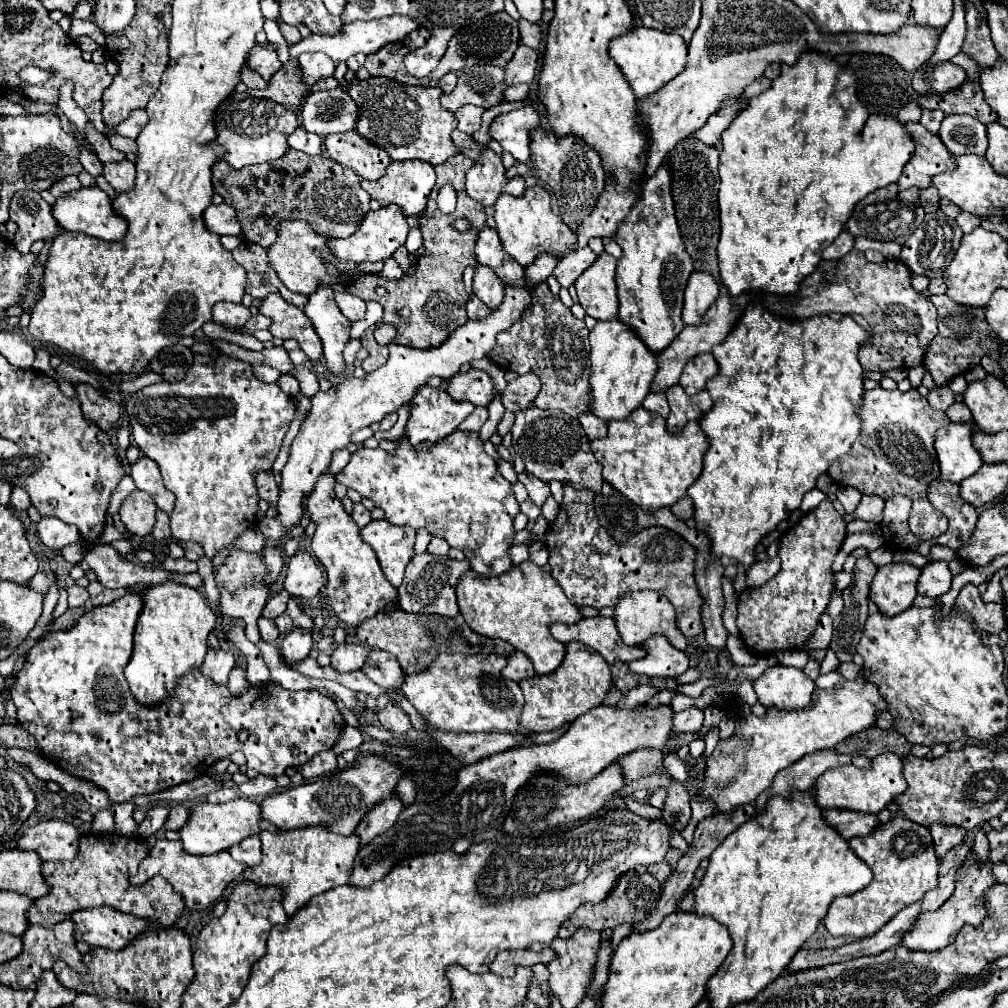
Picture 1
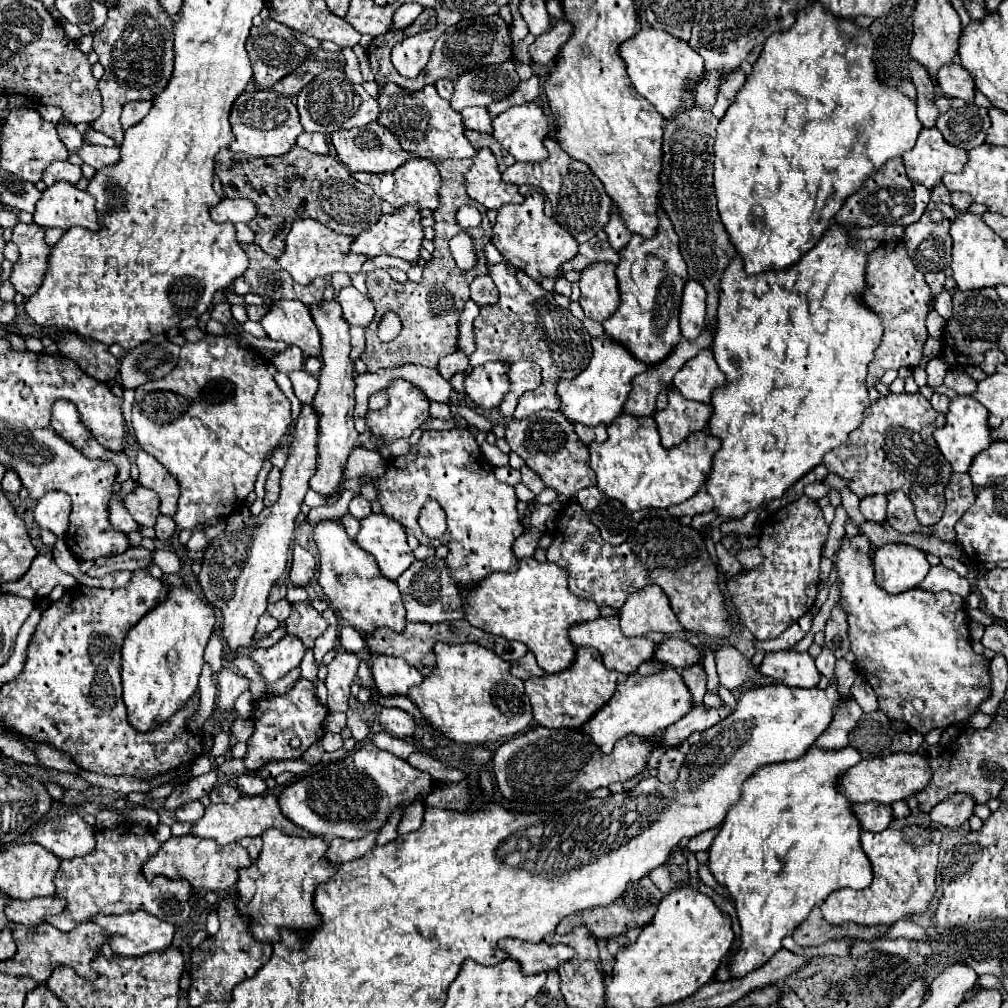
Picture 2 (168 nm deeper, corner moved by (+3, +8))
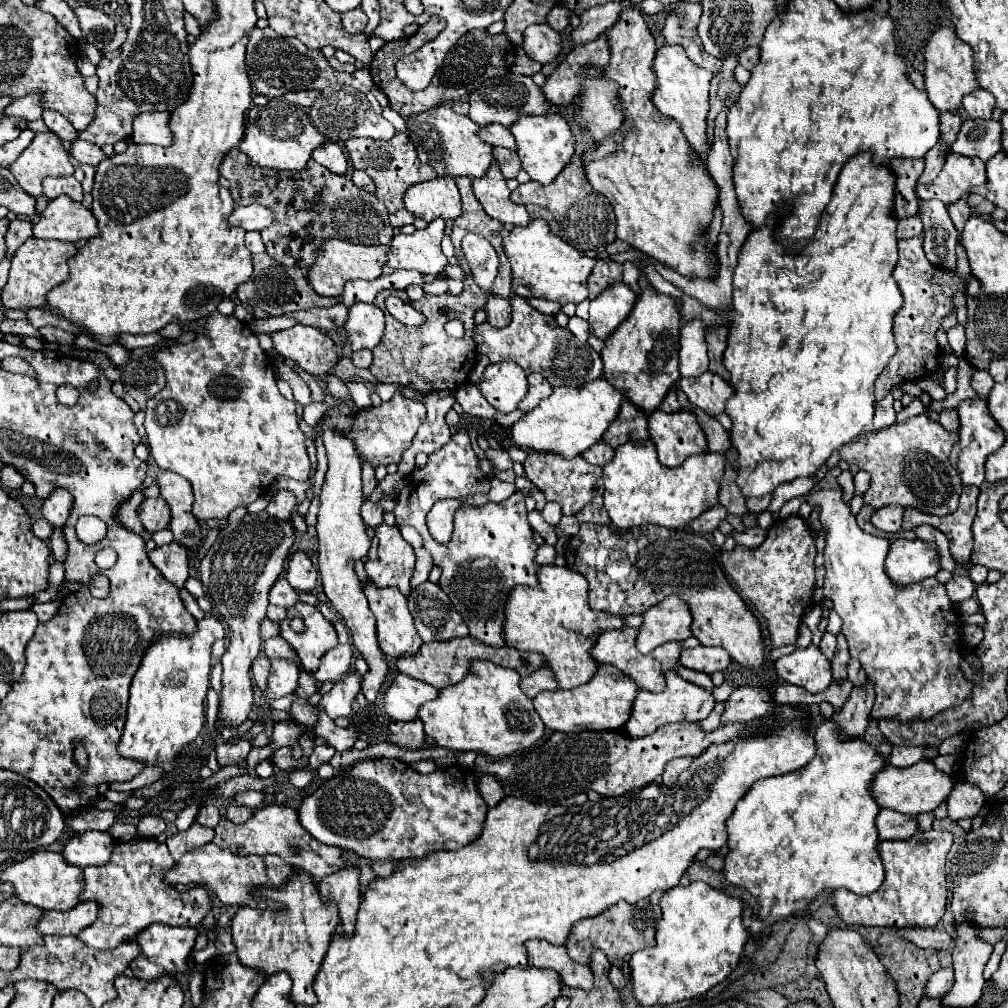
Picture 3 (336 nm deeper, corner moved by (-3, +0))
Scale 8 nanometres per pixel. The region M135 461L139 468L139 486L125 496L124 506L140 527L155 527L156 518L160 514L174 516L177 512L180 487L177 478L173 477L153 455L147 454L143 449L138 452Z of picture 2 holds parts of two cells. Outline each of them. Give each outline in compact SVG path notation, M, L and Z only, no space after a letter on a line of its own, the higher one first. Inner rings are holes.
M143 449L138 452L135 461L139 468L139 485L154 490L159 496L160 514L174 516L180 495L177 478Z
M137 486L123 500L124 506L140 527L155 527L160 516L159 496L154 490Z

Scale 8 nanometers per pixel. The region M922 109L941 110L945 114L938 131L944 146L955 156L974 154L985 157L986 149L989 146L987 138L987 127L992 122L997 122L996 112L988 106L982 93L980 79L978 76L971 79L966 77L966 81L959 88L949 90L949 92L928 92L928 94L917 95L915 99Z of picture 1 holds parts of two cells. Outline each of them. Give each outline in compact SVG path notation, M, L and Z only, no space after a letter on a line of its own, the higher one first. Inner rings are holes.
M978 76L973 79L966 77L966 81L959 88L949 92L931 91L917 95L915 101L922 109L941 110L945 116L973 116L986 127L998 120L996 112L984 100Z
M945 116L938 135L944 146L955 156L974 154L985 157L989 146L987 127L973 116Z

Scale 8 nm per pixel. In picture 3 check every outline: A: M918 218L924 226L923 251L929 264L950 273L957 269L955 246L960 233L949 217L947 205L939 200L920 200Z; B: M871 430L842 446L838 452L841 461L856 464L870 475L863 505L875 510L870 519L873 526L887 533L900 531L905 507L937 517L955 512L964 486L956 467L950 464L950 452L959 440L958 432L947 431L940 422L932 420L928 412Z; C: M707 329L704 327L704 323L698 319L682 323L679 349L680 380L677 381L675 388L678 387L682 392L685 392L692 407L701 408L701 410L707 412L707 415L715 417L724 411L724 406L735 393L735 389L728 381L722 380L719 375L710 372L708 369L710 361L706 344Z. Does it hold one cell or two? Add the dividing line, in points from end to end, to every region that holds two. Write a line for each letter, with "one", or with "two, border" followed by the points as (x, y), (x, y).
A: one
B: two, border (904, 508), (898, 504), (890, 503), (875, 510)
C: two, border (708, 369), (696, 376), (680, 377)

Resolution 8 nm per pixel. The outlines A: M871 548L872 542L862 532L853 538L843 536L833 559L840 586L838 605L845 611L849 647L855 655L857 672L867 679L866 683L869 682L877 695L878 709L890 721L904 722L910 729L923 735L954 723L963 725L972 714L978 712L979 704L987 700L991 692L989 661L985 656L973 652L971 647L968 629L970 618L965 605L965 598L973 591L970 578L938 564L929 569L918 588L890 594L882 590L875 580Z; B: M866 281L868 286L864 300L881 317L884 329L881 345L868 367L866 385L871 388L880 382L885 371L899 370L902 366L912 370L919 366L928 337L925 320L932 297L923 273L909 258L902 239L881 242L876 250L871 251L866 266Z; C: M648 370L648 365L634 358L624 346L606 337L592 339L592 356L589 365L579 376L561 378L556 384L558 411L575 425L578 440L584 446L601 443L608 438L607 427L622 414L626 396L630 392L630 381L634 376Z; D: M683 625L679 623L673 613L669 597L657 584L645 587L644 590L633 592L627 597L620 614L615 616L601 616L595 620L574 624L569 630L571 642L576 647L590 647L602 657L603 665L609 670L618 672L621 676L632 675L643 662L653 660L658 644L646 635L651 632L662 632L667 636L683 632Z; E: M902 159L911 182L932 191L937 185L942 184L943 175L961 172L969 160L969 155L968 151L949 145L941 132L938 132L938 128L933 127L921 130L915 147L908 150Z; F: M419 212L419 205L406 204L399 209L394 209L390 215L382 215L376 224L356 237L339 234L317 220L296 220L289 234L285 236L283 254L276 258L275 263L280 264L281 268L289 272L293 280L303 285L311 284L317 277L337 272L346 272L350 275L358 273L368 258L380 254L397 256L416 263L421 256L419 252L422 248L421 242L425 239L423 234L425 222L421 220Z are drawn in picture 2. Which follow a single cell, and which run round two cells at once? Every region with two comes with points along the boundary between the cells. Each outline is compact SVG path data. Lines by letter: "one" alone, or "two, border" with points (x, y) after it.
A: two, border (918, 587), (933, 592), (948, 591), (960, 595), (964, 599)
B: one
C: two, border (575, 425), (582, 423), (585, 426), (594, 427), (601, 423), (605, 427)
D: two, border (618, 614), (619, 629), (624, 635), (630, 638), (645, 636)
E: one
F: two, border (354, 237), (351, 249), (368, 257)

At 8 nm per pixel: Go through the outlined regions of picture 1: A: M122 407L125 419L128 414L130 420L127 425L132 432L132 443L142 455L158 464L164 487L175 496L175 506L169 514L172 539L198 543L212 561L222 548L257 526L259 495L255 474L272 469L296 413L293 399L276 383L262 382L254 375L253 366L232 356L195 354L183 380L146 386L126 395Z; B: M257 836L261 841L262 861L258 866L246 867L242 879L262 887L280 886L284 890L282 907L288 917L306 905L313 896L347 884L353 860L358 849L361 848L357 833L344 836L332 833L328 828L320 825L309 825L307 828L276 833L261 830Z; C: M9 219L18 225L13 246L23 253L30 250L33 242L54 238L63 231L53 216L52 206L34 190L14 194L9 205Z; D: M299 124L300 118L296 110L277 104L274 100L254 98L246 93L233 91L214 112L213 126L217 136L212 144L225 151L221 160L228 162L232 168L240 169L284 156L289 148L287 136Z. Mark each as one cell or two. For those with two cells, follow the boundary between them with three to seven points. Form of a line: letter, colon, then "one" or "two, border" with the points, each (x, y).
A: one
B: one
C: one
D: one

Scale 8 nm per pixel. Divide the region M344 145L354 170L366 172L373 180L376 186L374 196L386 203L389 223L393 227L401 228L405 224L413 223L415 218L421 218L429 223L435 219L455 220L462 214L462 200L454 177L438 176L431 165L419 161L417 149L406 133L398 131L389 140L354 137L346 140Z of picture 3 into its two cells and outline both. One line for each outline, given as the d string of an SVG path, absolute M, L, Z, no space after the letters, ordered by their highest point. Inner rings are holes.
M403 132L396 134L389 140L375 140L372 138L354 137L346 140L344 145L354 170L361 170L370 176L376 186L376 196L386 203L389 223L395 228L413 223L416 216L406 210L403 205L403 196L407 188L414 184L433 180L437 175L429 164L419 161L417 149L410 136Z
M436 176L433 180L412 185L405 191L403 205L416 218L428 223L435 219L455 220L462 214L460 192L452 176Z

